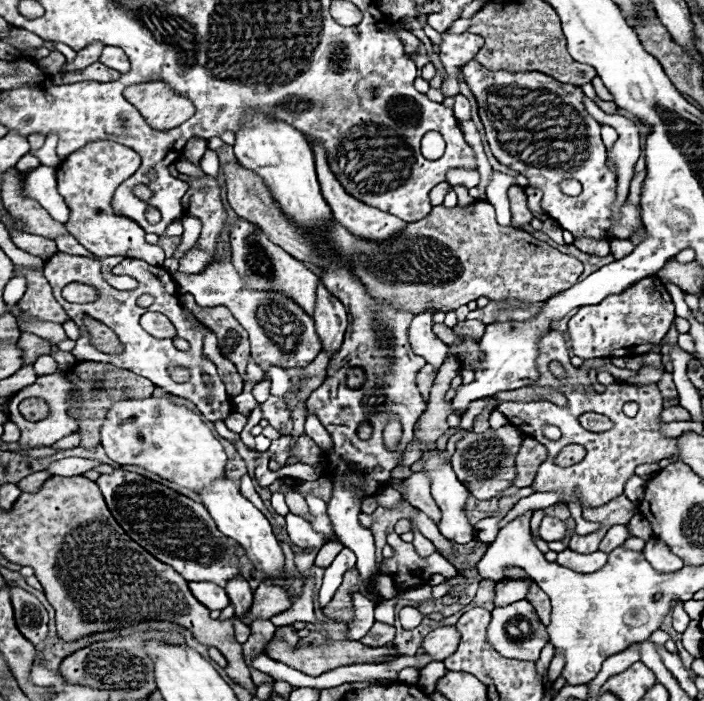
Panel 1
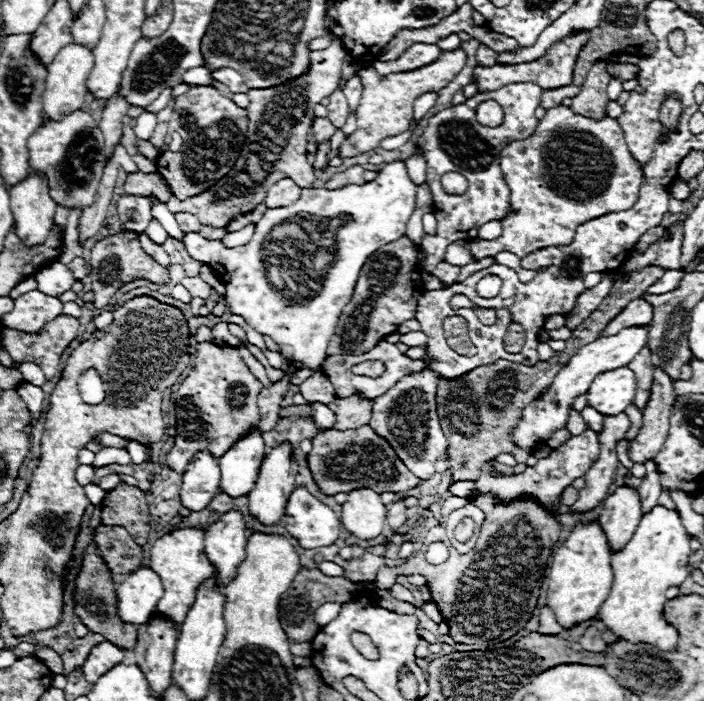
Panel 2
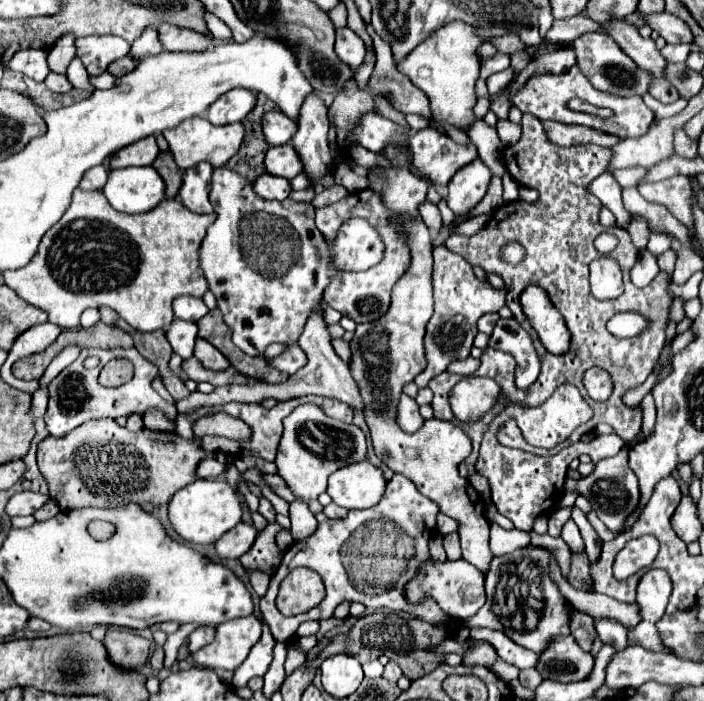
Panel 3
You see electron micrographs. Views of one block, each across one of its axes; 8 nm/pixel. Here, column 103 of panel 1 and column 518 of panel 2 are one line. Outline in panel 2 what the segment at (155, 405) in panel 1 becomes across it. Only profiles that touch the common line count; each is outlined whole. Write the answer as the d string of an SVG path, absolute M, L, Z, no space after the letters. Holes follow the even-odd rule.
M632 326L632 328L620 330L614 336L600 336L592 344L586 344L584 348L580 348L580 352L576 356L572 356L572 360L562 368L562 372L556 374L554 382L544 390L544 394L540 394L534 402L528 404L528 408L524 408L522 422L514 430L516 446L532 452L536 446L540 446L540 440L546 440L556 428L566 426L568 412L572 408L574 398L588 392L592 380L600 372L608 372L612 368L626 366L646 344L648 344L648 326Z

